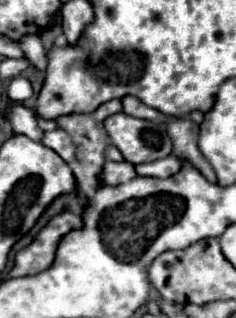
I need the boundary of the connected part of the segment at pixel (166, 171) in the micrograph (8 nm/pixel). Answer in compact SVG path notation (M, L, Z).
M171 154L169 158L157 160L157 162L149 162L149 164L139 164L135 166L137 174L141 176L155 176L155 178L169 178L173 174L177 174L181 170L181 166L185 166L183 158L179 158L177 154Z

